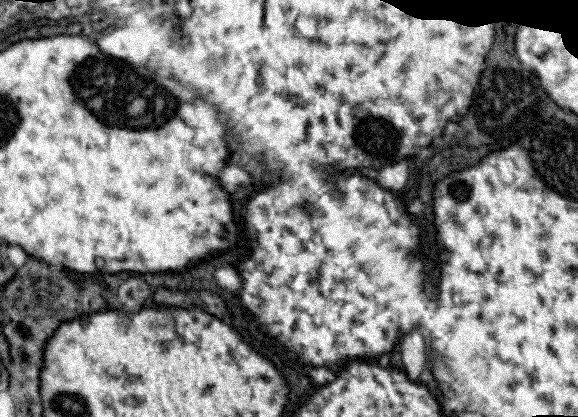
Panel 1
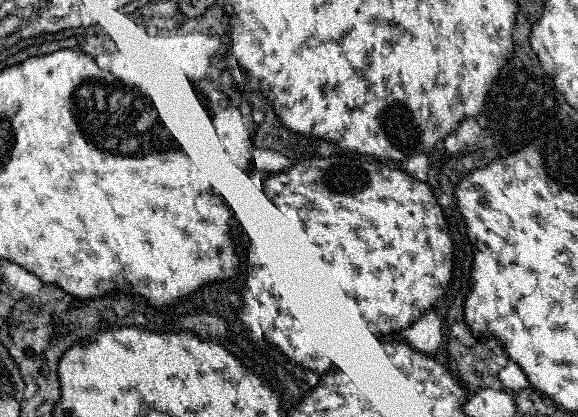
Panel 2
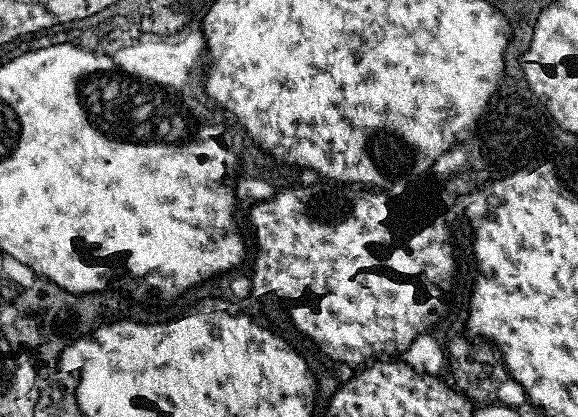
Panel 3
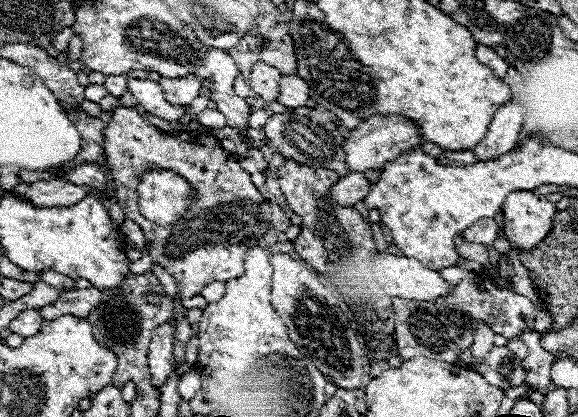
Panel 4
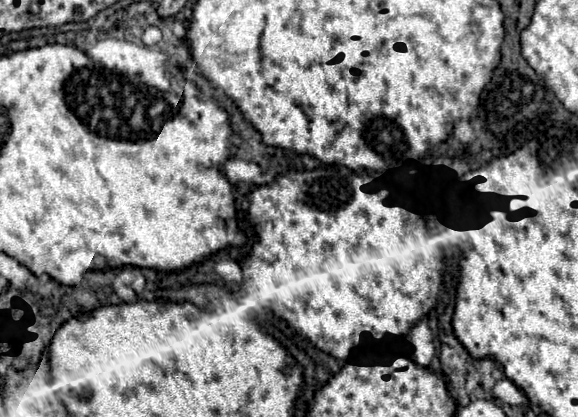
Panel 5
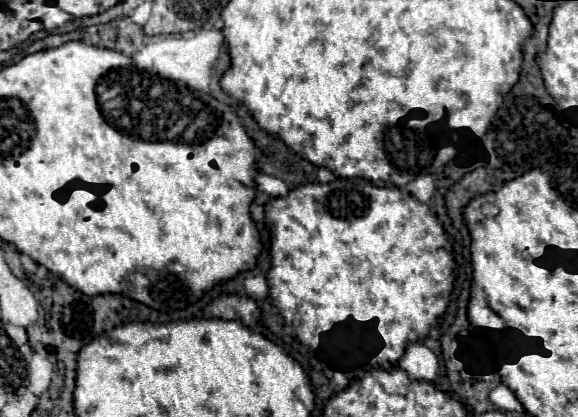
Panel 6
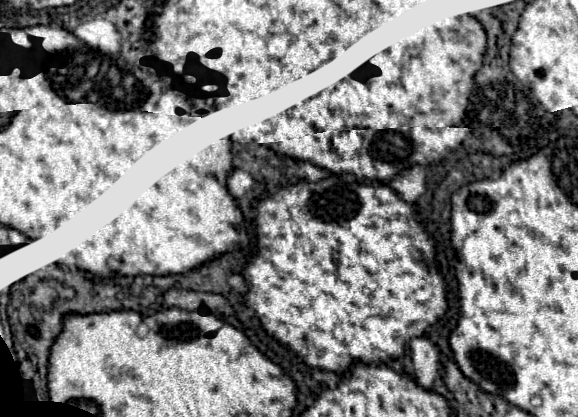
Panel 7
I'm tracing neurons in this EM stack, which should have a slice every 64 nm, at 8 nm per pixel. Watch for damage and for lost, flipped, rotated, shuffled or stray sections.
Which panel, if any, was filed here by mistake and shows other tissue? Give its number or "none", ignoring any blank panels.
4

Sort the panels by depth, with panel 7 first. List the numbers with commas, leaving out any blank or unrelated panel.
7, 1, 5, 2, 3, 6

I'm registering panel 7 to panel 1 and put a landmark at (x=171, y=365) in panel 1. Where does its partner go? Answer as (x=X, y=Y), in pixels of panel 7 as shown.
(x=183, y=367)

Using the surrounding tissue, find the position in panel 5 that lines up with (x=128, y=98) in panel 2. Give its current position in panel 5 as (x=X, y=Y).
(x=128, y=89)

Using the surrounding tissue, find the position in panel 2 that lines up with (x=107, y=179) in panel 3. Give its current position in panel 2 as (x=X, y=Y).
(x=107, y=194)

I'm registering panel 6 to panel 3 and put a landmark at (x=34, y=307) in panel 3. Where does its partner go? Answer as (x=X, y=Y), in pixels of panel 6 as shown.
(x=45, y=301)

